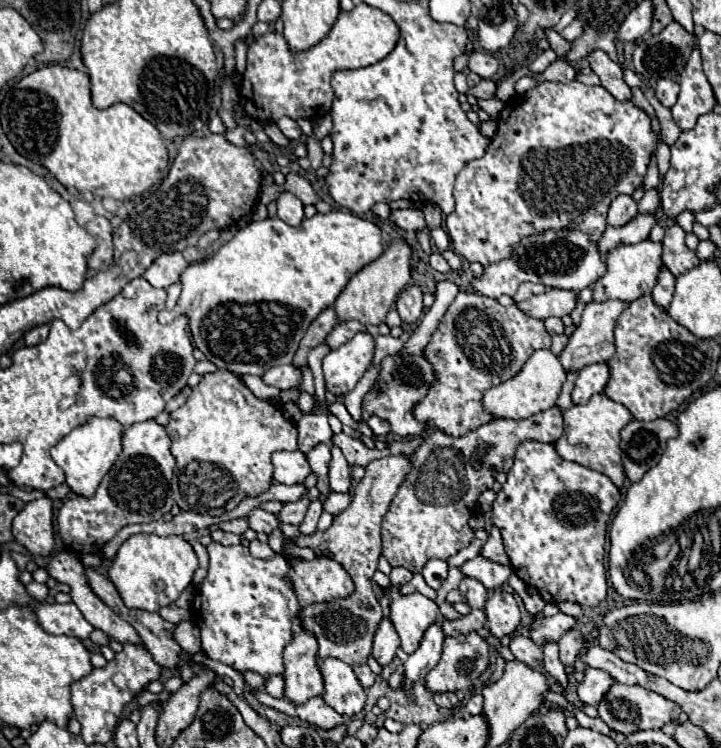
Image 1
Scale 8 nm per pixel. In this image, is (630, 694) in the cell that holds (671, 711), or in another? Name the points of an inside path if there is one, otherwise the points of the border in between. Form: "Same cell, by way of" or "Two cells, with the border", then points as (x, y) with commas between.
Same cell, by way of (651, 702)

